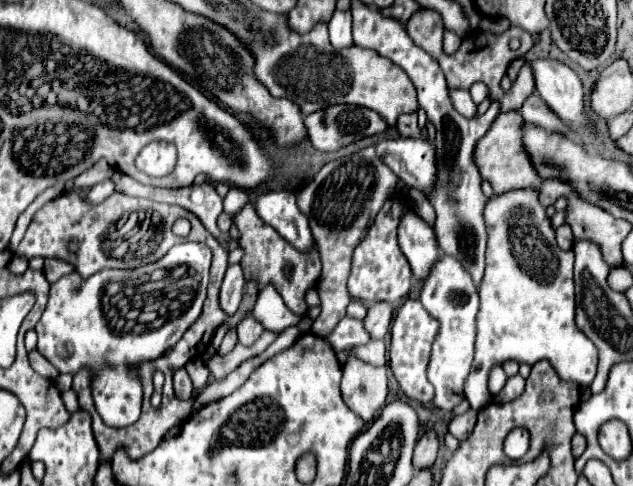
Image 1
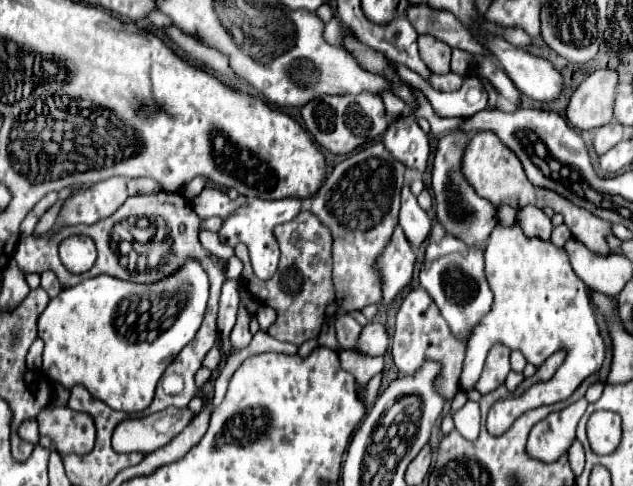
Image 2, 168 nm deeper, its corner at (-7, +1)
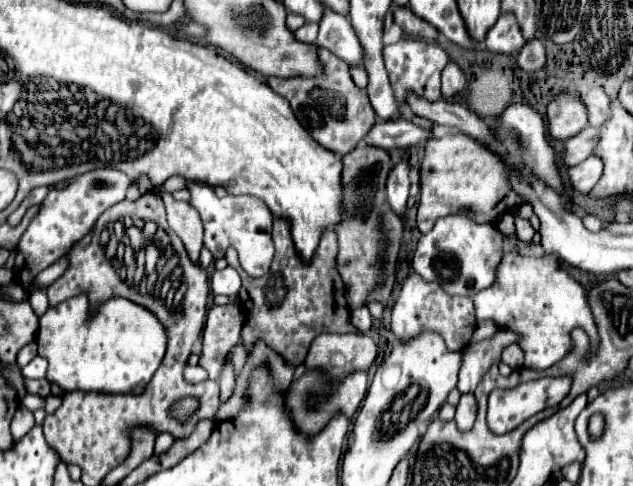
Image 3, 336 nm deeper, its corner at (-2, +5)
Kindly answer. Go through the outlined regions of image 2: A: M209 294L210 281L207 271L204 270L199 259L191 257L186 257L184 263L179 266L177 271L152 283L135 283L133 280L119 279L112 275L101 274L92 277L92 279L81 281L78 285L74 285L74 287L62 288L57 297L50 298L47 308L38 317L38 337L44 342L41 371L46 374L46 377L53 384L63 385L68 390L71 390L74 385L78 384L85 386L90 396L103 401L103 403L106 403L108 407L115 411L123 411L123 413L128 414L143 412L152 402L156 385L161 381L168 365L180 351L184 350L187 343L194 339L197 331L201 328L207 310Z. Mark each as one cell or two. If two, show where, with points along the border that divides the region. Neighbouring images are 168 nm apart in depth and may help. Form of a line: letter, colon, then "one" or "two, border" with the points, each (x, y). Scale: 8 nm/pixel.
A: one

